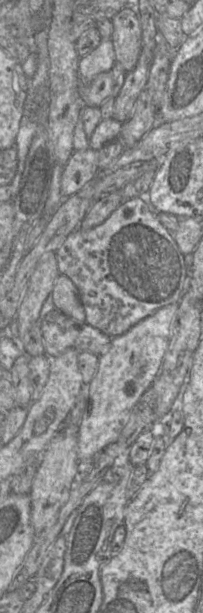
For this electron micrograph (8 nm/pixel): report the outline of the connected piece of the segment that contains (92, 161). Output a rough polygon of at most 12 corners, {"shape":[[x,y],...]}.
{"shape":[[74,151],[63,166],[64,198],[92,182],[97,151]]}

